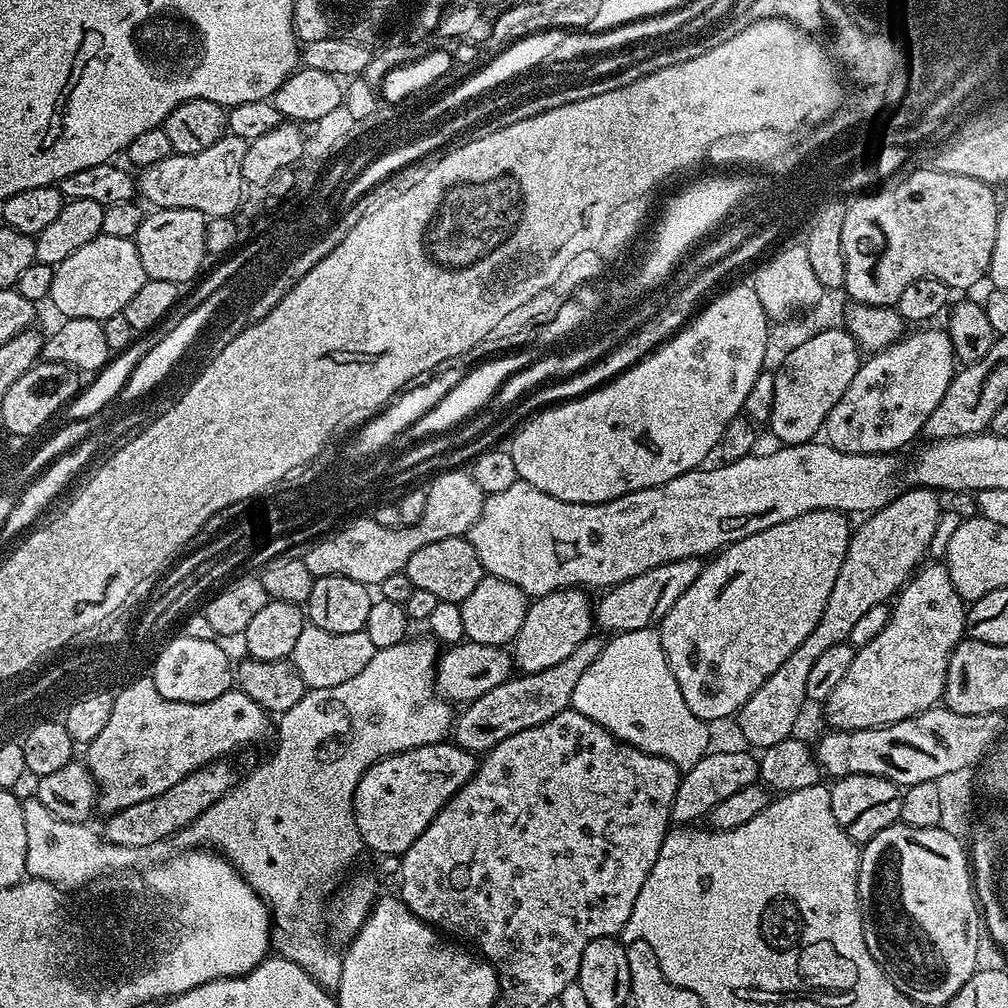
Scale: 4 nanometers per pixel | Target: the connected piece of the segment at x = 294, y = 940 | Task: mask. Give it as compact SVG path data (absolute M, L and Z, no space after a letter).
M405 638L401 644L377 648L374 658L370 658L370 662L366 662L365 668L358 674L354 674L354 678L350 678L347 682L338 682L338 686L330 686L329 688L313 688L305 691L302 702L294 702L294 706L290 710L283 712L279 717L280 732L284 737L281 738L280 745L276 748L276 753L265 764L258 765L245 780L243 777L225 796L218 798L218 802L214 802L212 806L207 808L194 823L181 829L174 837L174 844L177 844L175 846L177 849L187 850L197 846L207 846L209 849L218 850L220 855L225 856L237 868L241 876L244 877L244 881L268 905L272 918L271 951L284 960L289 960L298 966L302 966L302 970L306 970L306 974L310 974L310 978L314 978L318 982L318 986L322 986L331 993L335 993L338 982L342 978L342 962L344 957L341 949L339 947L336 949L328 941L326 905L333 895L334 887L332 888L332 883L335 882L336 875L343 870L352 856L362 850L360 831L356 828L356 817L352 815L352 799L356 793L358 782L362 778L364 771L375 760L381 760L384 756L393 756L396 752L405 752L418 746L441 743L454 727L453 705L446 702L444 697L436 690L437 645L431 639L428 639L429 641L412 639Z

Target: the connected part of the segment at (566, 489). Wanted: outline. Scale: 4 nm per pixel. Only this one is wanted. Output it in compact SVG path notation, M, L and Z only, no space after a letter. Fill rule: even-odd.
M747 283L740 284L737 288L728 288L717 300L711 300L709 299L707 301L709 304L706 305L707 303L705 303L695 313L694 319L685 324L671 340L664 341L655 352L645 356L644 359L637 362L630 370L626 370L621 376L593 388L590 392L585 392L583 396L567 399L555 406L549 406L536 412L510 440L510 451L514 458L514 466L518 466L520 479L562 502L605 504L616 498L622 498L631 492L662 486L682 474L694 472L701 467L707 461L704 459L711 452L713 454L717 451L727 424L736 416L741 415L746 402L746 394L750 394L750 386L754 386L758 374L765 371L764 359L768 356L768 324L770 325L768 311L764 309L762 302L758 302L758 294Z

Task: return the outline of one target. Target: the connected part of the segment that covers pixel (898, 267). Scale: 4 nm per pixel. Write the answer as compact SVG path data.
M929 166L910 173L893 188L870 191L853 195L842 218L842 254L846 262L843 291L849 292L855 303L894 306L902 298L902 290L918 278L938 278L948 288L959 290L972 288L988 276L1001 209L996 204L997 189L993 185Z

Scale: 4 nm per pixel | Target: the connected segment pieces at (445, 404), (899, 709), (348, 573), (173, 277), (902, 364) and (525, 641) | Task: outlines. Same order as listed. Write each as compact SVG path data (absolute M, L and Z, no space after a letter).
M526 348L522 352L484 362L472 370L470 368L464 378L434 408L411 424L406 431L407 437L411 437L411 441L417 442L427 439L431 435L441 435L453 431L471 416L486 408L504 381L514 373L521 372L526 366L532 365L539 357L539 350Z
M932 562L929 568L923 568L900 589L882 634L856 649L846 678L842 678L834 694L823 701L829 729L853 732L881 728L922 714L941 703L950 654L966 636L966 601L954 590L954 582L950 582L943 563Z
M445 471L431 477L432 485L427 485L424 515L416 524L391 528L380 525L373 518L352 520L345 528L337 527L331 534L317 539L309 552L303 553L306 566L310 566L313 577L341 576L354 578L354 582L362 582L369 586L378 586L390 574L402 572L410 562L410 554L414 550L422 550L430 542L438 542L442 538L464 536L472 524L484 513L484 497L486 493L474 482L471 471Z
M158 208L149 211L134 237L149 280L174 282L181 286L187 285L187 280L195 281L205 267L204 256L209 255L207 228L208 220L198 210Z
M928 326L923 330L913 331L916 332L913 336L911 336L911 334L905 335L903 339L892 344L890 347L884 348L880 352L871 353L871 355L861 363L858 374L854 374L854 382L850 382L850 386L846 388L846 394L842 394L842 398L838 400L834 406L834 410L830 410L828 420L823 426L822 432L826 437L827 443L831 444L833 448L837 448L839 452L849 452L850 454L870 454L871 456L877 454L896 454L899 453L899 448L906 447L923 428L926 428L926 425L931 421L934 410L942 402L945 394L948 393L948 387L958 368L956 354L952 350L952 339L948 337L947 331L940 329L939 332L938 329L932 327L936 326Z
M560 588L545 596L537 596L528 605L528 613L514 641L514 664L521 673L550 670L562 658L570 658L574 650L594 632L594 600L585 589Z

